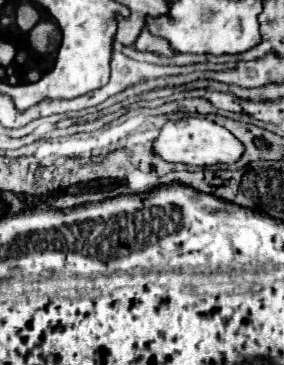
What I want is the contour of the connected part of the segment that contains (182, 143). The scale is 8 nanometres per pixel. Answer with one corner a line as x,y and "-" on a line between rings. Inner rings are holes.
190,117
190,119
180,119
180,121
168,121
158,139
154,141
154,151
172,163
186,163
186,165
200,165
200,167
210,167
210,165
232,165
244,155
244,145
228,133
222,125
216,125
214,121
206,117

